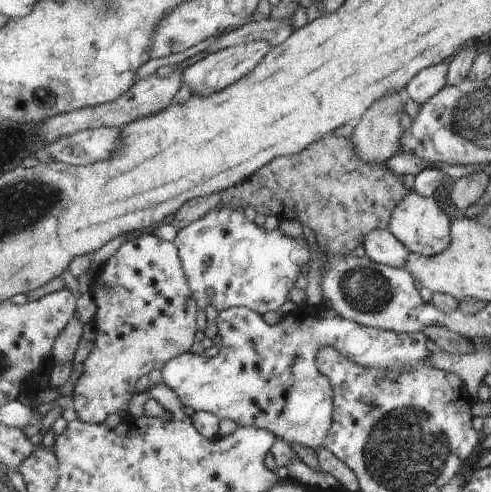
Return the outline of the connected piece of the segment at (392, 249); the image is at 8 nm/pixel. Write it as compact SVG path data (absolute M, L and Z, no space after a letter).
M386 229L370 232L361 247L369 260L394 269L403 269L410 254Z

